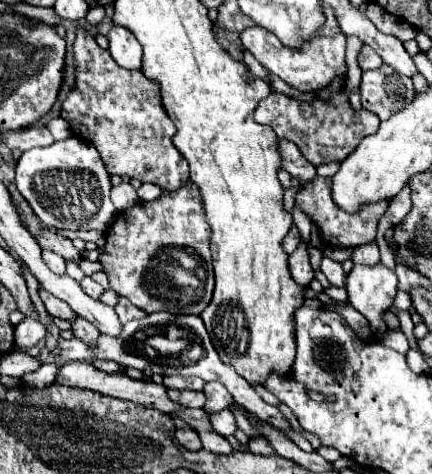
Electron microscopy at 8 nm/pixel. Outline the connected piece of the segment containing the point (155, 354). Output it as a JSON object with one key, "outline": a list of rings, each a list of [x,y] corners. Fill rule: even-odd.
{"outline":[[[156,312],[156,314],[148,314],[146,318],[142,320],[132,320],[128,322],[124,328],[122,328],[122,334],[118,338],[112,338],[112,336],[106,336],[102,334],[98,338],[98,346],[90,348],[86,346],[82,340],[78,338],[72,338],[72,340],[64,340],[60,348],[60,356],[58,356],[58,362],[56,364],[68,364],[72,360],[114,360],[118,362],[122,368],[136,368],[136,370],[146,370],[146,372],[156,372],[156,374],[162,374],[162,376],[198,376],[202,378],[204,382],[212,382],[212,380],[218,380],[226,386],[226,390],[232,394],[234,402],[244,406],[248,412],[256,414],[260,420],[272,424],[274,428],[278,430],[288,430],[288,438],[302,450],[306,452],[312,452],[312,446],[310,442],[294,432],[290,428],[290,422],[288,418],[280,412],[278,406],[270,406],[266,404],[258,394],[256,390],[240,376],[236,374],[236,370],[232,370],[232,366],[224,364],[210,338],[208,338],[208,332],[204,328],[204,322],[200,316],[174,316],[170,312]]]}

